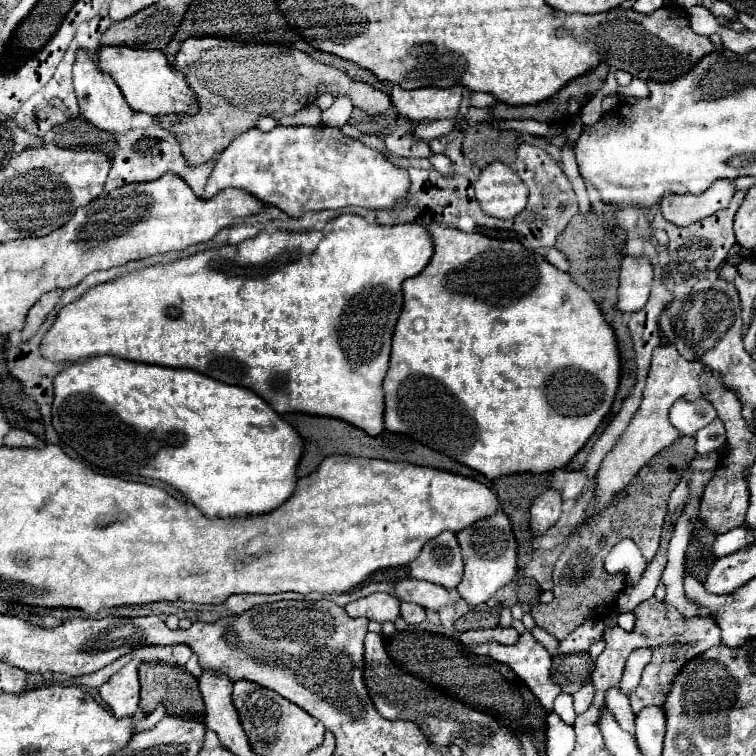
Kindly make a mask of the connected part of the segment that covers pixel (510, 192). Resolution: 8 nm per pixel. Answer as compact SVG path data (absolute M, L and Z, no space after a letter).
M491 163L475 181L475 197L489 217L513 219L527 205L527 187L505 163Z

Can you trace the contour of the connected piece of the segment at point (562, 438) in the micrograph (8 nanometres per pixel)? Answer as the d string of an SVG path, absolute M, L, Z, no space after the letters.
M437 223L429 225L427 229L433 239L433 257L419 275L409 277L403 283L403 309L393 333L389 371L383 379L385 429L419 439L423 445L439 453L445 453L451 459L483 473L487 479L497 479L501 475L511 475L521 471L543 473L565 467L571 461L571 457L595 433L597 425L611 409L619 383L619 351L613 329L603 319L599 305L589 297L587 291L583 291L579 285L571 281L569 273L559 271L547 259L525 249L521 243L491 239L481 233L463 233L459 229L441 227Z

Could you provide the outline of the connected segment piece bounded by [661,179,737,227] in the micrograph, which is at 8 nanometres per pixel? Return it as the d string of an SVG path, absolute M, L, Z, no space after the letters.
M717 179L707 191L701 195L665 195L661 199L661 213L667 221L675 225L691 225L703 217L709 217L721 209L725 209L733 195L737 193L735 183L729 179Z

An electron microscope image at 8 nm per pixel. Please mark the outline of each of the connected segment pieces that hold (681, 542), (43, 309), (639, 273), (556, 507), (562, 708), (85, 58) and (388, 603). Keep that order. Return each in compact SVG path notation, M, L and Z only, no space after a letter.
M691 499L675 523L675 531L669 541L669 551L667 551L667 565L663 571L663 583L667 591L665 603L675 607L685 619L699 617L699 611L701 611L701 607L689 601L683 593L685 551L687 551L689 535L693 531L693 525L695 525L693 521L697 521L697 515L699 515L699 501Z
M61 291L45 293L45 295L41 295L41 299L29 309L29 313L27 313L27 317L25 317L25 327L21 329L21 339L23 339L23 341L25 341L25 339L31 339L31 337L37 333L39 325L43 323L43 319L45 319L45 317L53 311L53 307L57 305L59 295L61 295Z
M625 257L619 273L619 311L625 315L637 313L645 307L653 281L653 267L649 259Z
M545 489L531 505L531 527L535 531L545 531L559 519L561 507L563 507L561 491Z
M561 693L555 699L555 707L553 713L557 713L561 717L563 723L571 725L575 721L575 711L573 711L573 697L569 693Z
M89 49L77 51L75 63L73 63L73 83L75 83L75 93L77 93L77 99L79 99L81 115L89 123L93 123L99 129L111 131L111 133L113 131L125 133L131 127L131 115L133 115L131 107L125 103L123 93L119 91L117 83L97 67L97 59L93 59L93 53Z
M371 593L345 605L345 611L351 617L367 617L369 621L395 621L399 617L399 599L389 593Z

